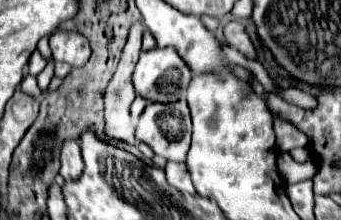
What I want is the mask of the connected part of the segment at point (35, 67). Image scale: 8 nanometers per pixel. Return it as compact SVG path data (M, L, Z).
M37 49L32 53L28 66L29 73L35 77L45 68L46 62Z

